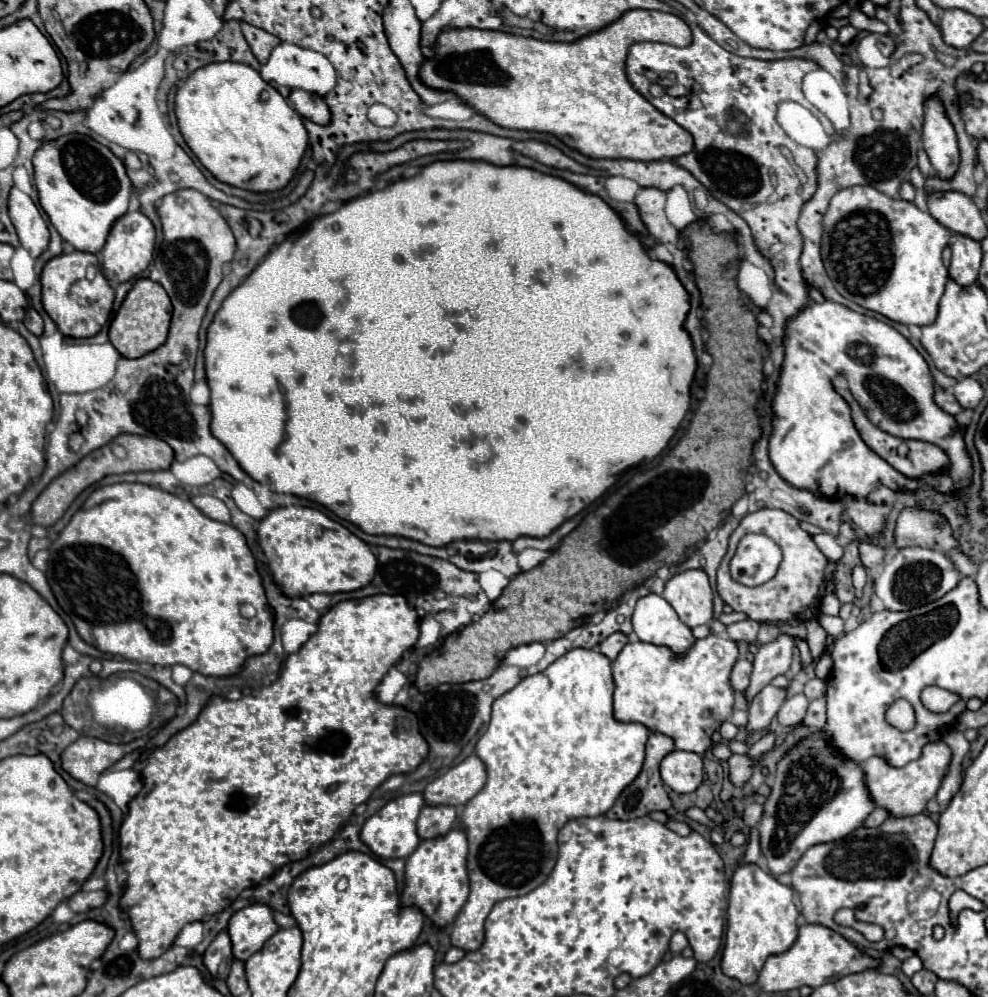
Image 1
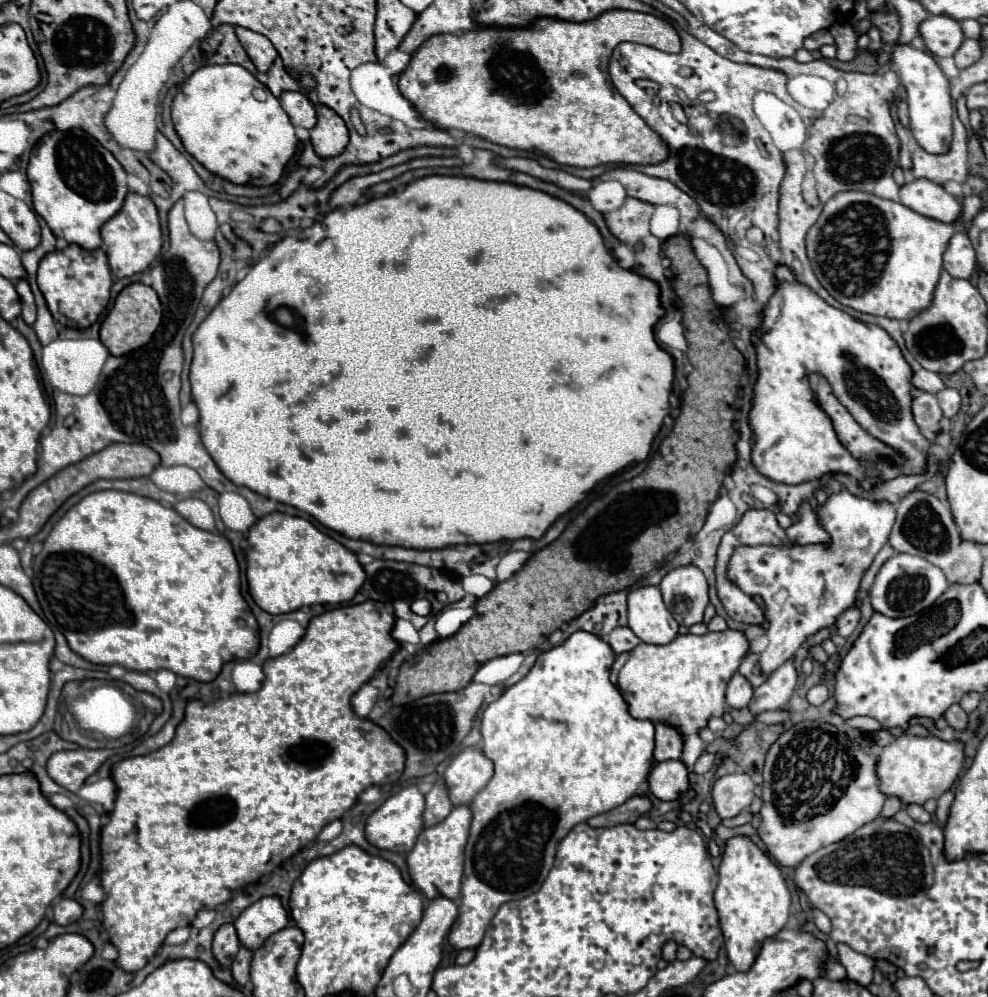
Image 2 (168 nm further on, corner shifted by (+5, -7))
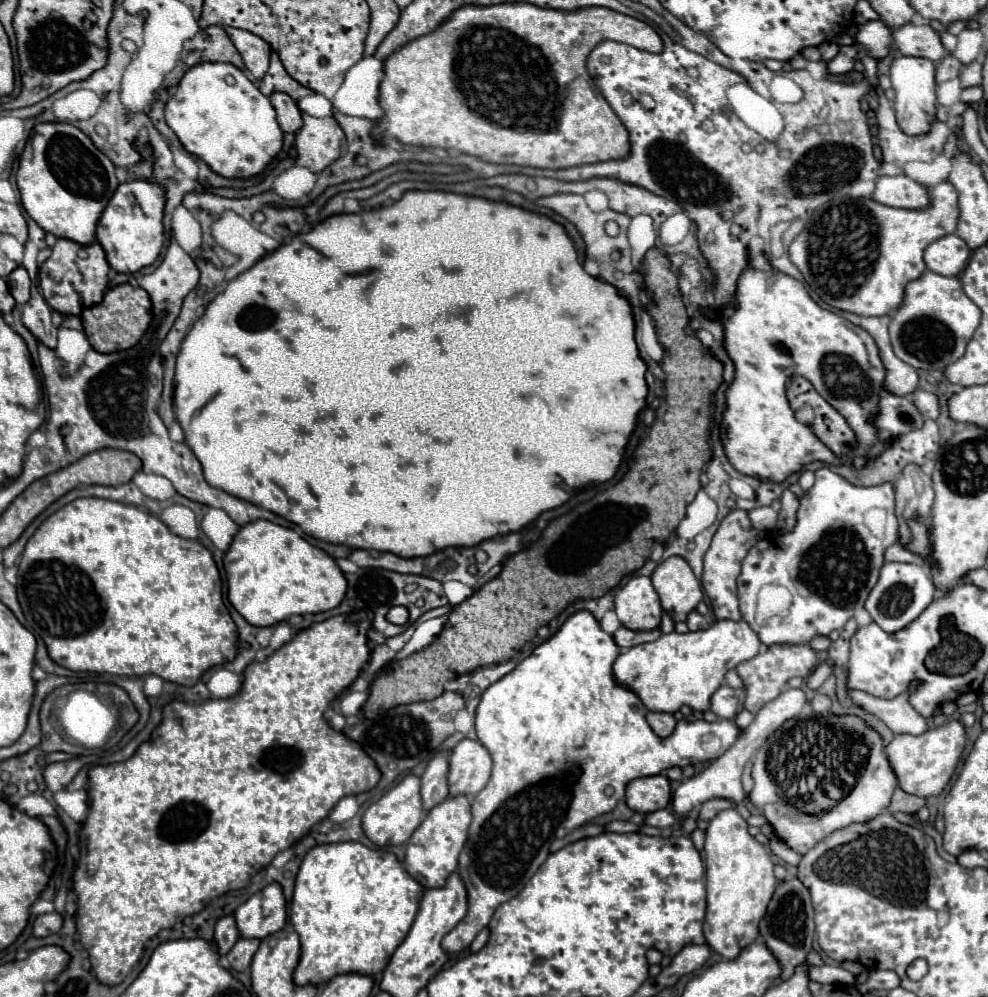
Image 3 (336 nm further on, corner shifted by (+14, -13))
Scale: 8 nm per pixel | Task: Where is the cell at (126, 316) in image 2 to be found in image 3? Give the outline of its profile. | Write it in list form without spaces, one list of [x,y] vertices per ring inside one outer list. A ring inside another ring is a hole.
[[[128,283],[106,291],[104,299],[98,305],[82,311],[84,333],[90,341],[90,345],[98,353],[114,353],[114,351],[126,351],[126,349],[134,347],[146,333],[150,321],[152,321],[152,311],[150,311],[148,293],[144,289],[132,287]]]

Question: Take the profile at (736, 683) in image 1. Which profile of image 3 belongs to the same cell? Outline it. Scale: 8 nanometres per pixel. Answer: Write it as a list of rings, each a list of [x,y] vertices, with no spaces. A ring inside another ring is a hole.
[[[722,685],[714,695],[712,695],[712,701],[710,701],[710,709],[722,717],[722,719],[734,719],[740,711],[740,699],[736,697],[736,691],[728,685]]]

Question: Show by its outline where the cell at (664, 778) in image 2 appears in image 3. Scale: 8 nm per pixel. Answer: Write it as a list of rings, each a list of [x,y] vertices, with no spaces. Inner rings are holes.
[[[650,775],[634,779],[626,789],[626,803],[638,813],[652,813],[670,803],[672,787],[666,775]]]

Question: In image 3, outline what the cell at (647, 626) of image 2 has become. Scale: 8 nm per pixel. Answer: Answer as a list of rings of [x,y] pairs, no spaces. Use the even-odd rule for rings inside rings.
[[[632,577],[616,593],[614,611],[628,629],[654,631],[660,627],[662,607],[648,577]]]

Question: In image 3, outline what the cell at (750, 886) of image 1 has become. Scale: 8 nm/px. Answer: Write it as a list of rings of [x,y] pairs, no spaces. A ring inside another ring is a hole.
[[[726,809],[720,811],[708,825],[706,829],[706,897],[708,897],[708,907],[706,907],[706,919],[704,919],[704,937],[706,943],[720,953],[724,959],[732,961],[744,945],[750,945],[760,933],[756,933],[756,925],[760,923],[760,917],[764,917],[764,909],[768,909],[768,901],[772,899],[772,893],[776,889],[776,879],[774,879],[774,863],[770,861],[770,855],[764,845],[760,845],[750,833],[748,833],[748,823],[740,817],[736,809]]]

